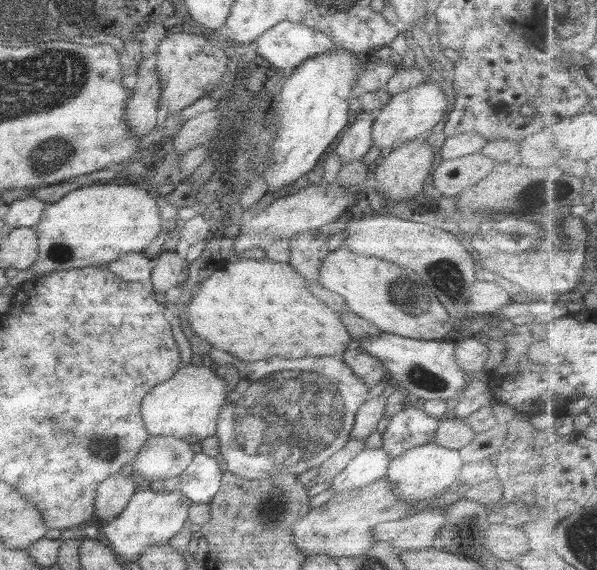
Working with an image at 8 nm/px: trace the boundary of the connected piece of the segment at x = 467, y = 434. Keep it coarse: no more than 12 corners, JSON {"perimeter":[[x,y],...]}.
{"perimeter":[[448,415],[437,423],[432,442],[459,450],[474,435],[464,420]]}

